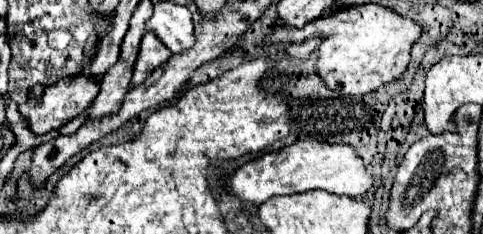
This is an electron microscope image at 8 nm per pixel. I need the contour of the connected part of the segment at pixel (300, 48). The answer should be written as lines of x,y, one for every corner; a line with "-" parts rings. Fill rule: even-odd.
310,39
310,41
304,41
304,43
300,43
300,45
290,45
286,51
288,51
294,59
304,59
304,57
308,57
308,53
314,51
314,49
316,49
316,39

